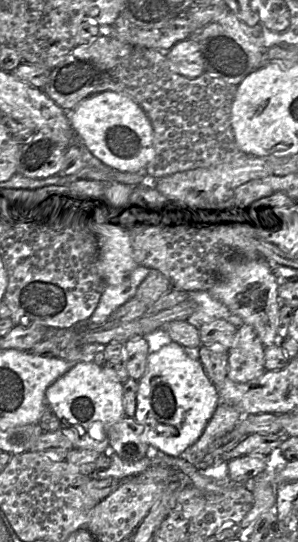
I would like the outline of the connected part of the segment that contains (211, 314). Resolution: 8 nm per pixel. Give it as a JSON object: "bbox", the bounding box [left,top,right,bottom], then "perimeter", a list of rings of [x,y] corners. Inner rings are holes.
{"bbox":[187,291,243,328],"perimeter":[[[208,291],[188,292],[189,299],[194,303],[194,312],[187,322],[196,328],[217,319],[224,319],[236,328],[243,324],[240,317],[233,314],[221,301],[211,296]]]}

